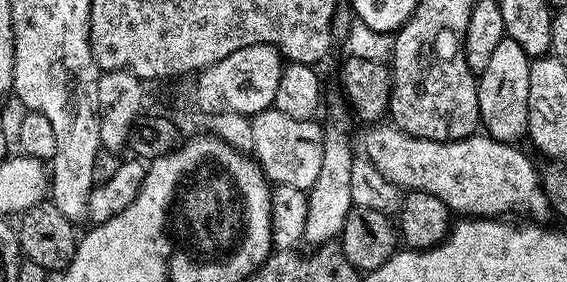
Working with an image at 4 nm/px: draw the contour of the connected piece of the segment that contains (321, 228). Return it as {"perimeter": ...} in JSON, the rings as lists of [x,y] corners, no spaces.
{"perimeter":[[[343,103],[341,104],[336,104],[329,110],[328,121],[324,120],[322,124],[324,127],[322,166],[318,171],[317,181],[307,191],[308,209],[303,243],[312,244],[308,246],[319,246],[335,241],[341,235],[348,212],[354,207],[350,194],[350,174],[354,163],[351,144],[354,116]]]}

